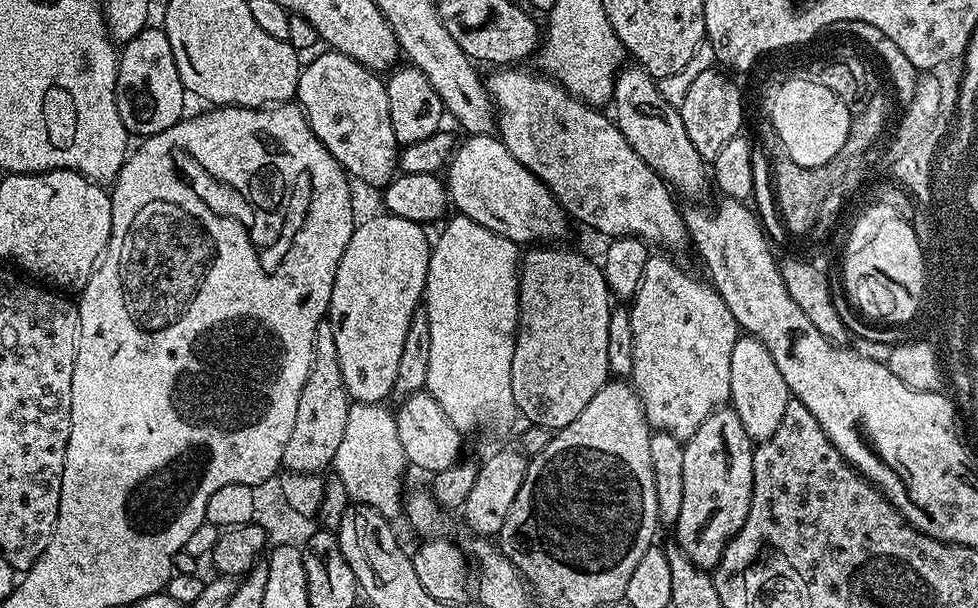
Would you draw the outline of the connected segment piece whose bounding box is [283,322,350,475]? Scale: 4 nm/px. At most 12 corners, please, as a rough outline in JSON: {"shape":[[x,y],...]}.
{"shape":[[334,330],[314,334],[283,467],[333,467],[350,397]]}

